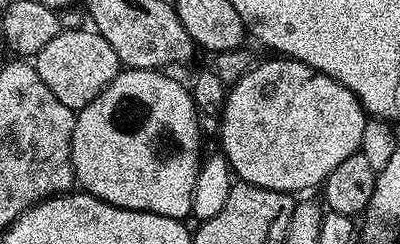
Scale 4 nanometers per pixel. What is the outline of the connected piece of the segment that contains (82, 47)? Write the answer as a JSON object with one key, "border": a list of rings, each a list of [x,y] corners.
{"border":[[[85,26],[66,28],[57,33],[36,54],[35,67],[47,90],[51,90],[51,94],[55,94],[63,106],[74,110],[86,108],[123,68],[115,50],[111,50],[107,43],[107,38]]]}

